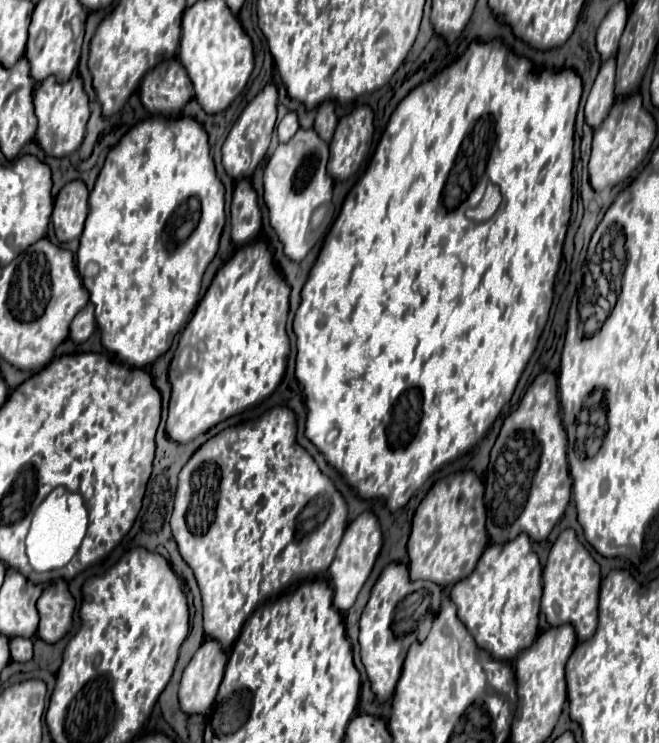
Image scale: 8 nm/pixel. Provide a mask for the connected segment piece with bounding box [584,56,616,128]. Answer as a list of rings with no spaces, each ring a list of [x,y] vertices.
[[[610,56],[610,60],[602,62],[596,80],[590,88],[584,112],[586,112],[586,122],[592,128],[596,128],[604,120],[610,106],[614,104],[614,70],[616,70],[616,60],[614,56]]]

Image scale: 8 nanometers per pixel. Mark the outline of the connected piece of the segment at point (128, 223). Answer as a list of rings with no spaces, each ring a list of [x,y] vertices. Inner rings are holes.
[[[150,116],[142,122],[138,122],[136,126],[132,126],[122,138],[120,142],[110,148],[106,162],[96,178],[94,190],[90,192],[90,214],[86,218],[86,226],[84,232],[80,236],[80,248],[76,254],[76,266],[80,272],[80,278],[90,294],[90,302],[94,304],[94,314],[96,314],[96,324],[102,336],[102,344],[108,352],[116,354],[124,364],[132,366],[132,368],[148,368],[158,356],[162,356],[170,344],[172,338],[184,328],[184,324],[188,322],[192,310],[196,308],[198,302],[198,290],[200,290],[200,282],[202,282],[202,274],[206,270],[206,266],[212,262],[216,250],[218,250],[218,242],[220,242],[220,234],[224,228],[226,216],[224,216],[224,186],[220,182],[220,178],[216,176],[216,168],[210,156],[210,146],[208,146],[208,134],[202,128],[202,124],[190,116],[182,116],[176,120],[166,120],[162,116]]]

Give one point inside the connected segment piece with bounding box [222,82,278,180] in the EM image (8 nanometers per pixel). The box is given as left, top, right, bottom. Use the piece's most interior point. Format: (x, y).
(249, 138)

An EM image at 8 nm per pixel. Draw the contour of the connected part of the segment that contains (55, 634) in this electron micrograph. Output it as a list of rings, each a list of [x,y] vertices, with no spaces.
[[[58,578],[48,584],[48,588],[38,598],[38,612],[40,624],[36,634],[46,642],[60,640],[70,628],[74,612],[74,598],[68,592],[66,580]]]

